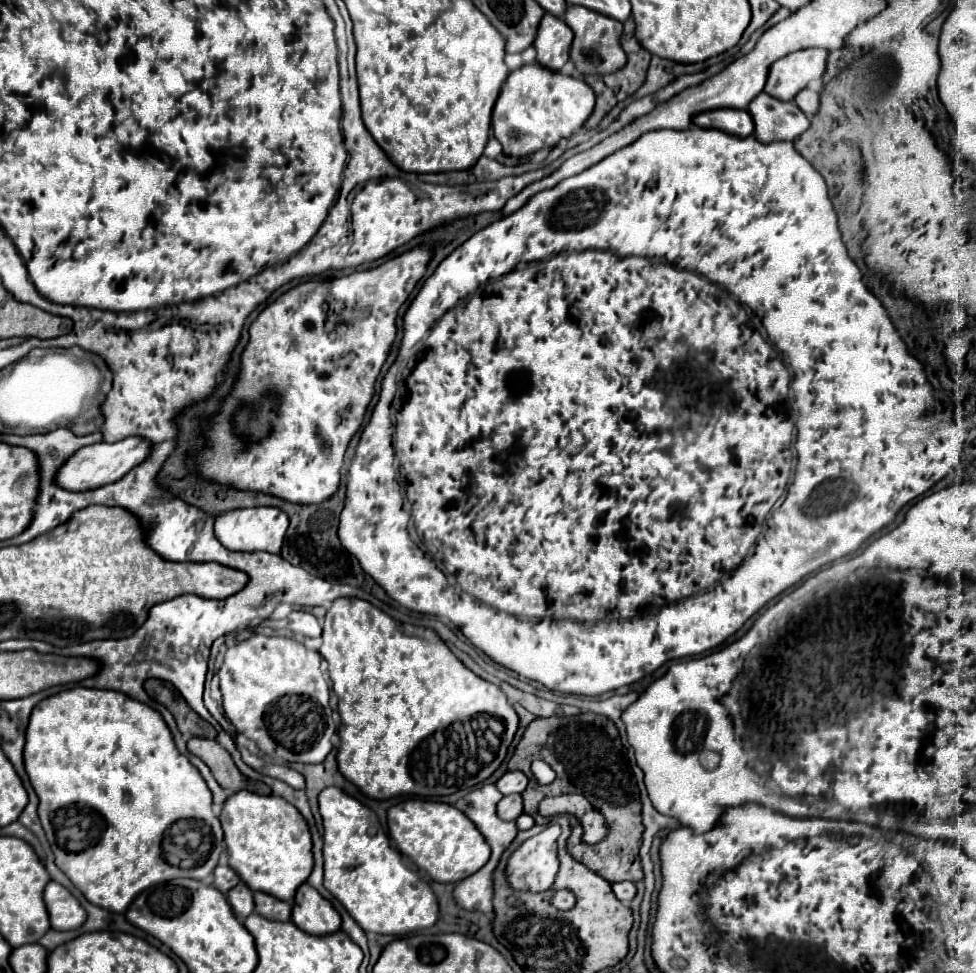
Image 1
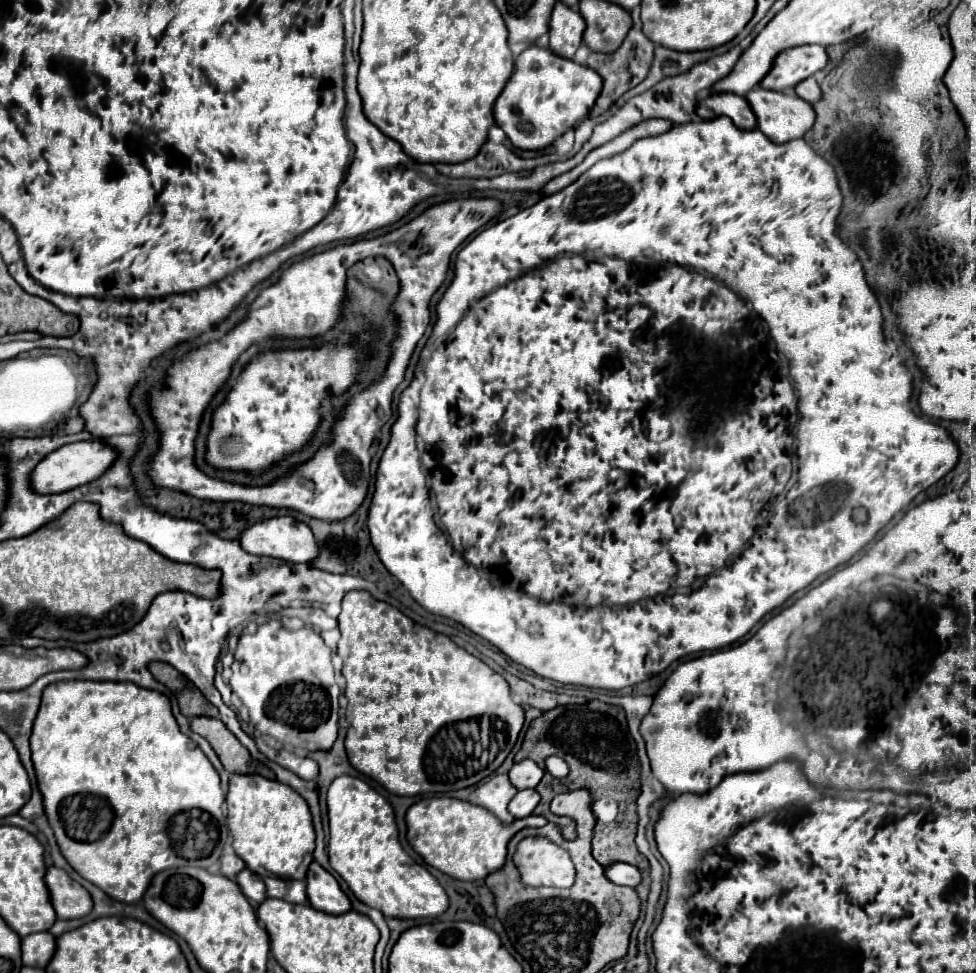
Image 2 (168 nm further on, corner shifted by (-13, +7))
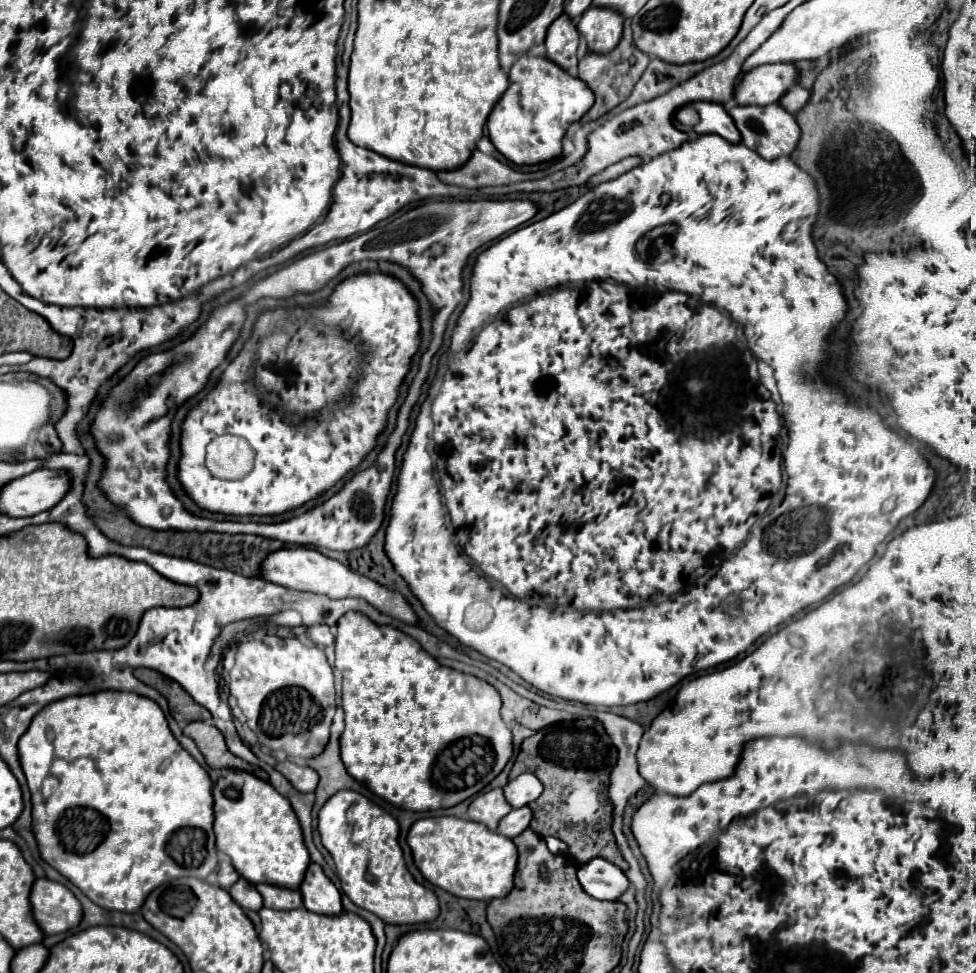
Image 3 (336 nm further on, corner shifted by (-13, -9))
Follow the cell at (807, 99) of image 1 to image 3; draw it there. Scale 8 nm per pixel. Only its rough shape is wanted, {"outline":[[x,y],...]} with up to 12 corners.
{"outline":[[794,86],[780,98],[790,114],[798,114],[810,100],[810,90]]}

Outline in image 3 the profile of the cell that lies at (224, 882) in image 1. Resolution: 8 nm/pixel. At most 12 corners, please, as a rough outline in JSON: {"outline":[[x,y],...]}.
{"outline":[[230,862],[218,864],[218,886],[228,890],[240,874]]}

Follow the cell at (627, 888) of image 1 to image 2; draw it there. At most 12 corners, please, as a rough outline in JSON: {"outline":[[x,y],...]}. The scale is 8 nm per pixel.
{"outline":[[626,862],[604,868],[610,882],[636,888],[642,880],[638,868]]}

